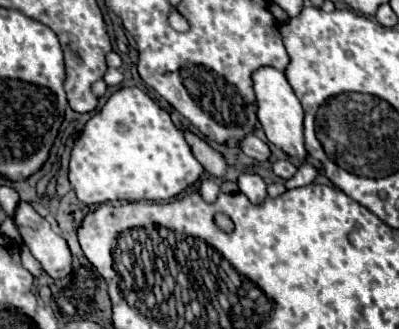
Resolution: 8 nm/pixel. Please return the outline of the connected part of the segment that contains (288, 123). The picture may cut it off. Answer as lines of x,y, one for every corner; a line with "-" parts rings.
261,66
251,78
253,78
255,96
257,96
257,118
265,130
267,140
279,146
289,156
307,158
307,152
303,148
303,108
293,88
289,86
285,74
271,66

